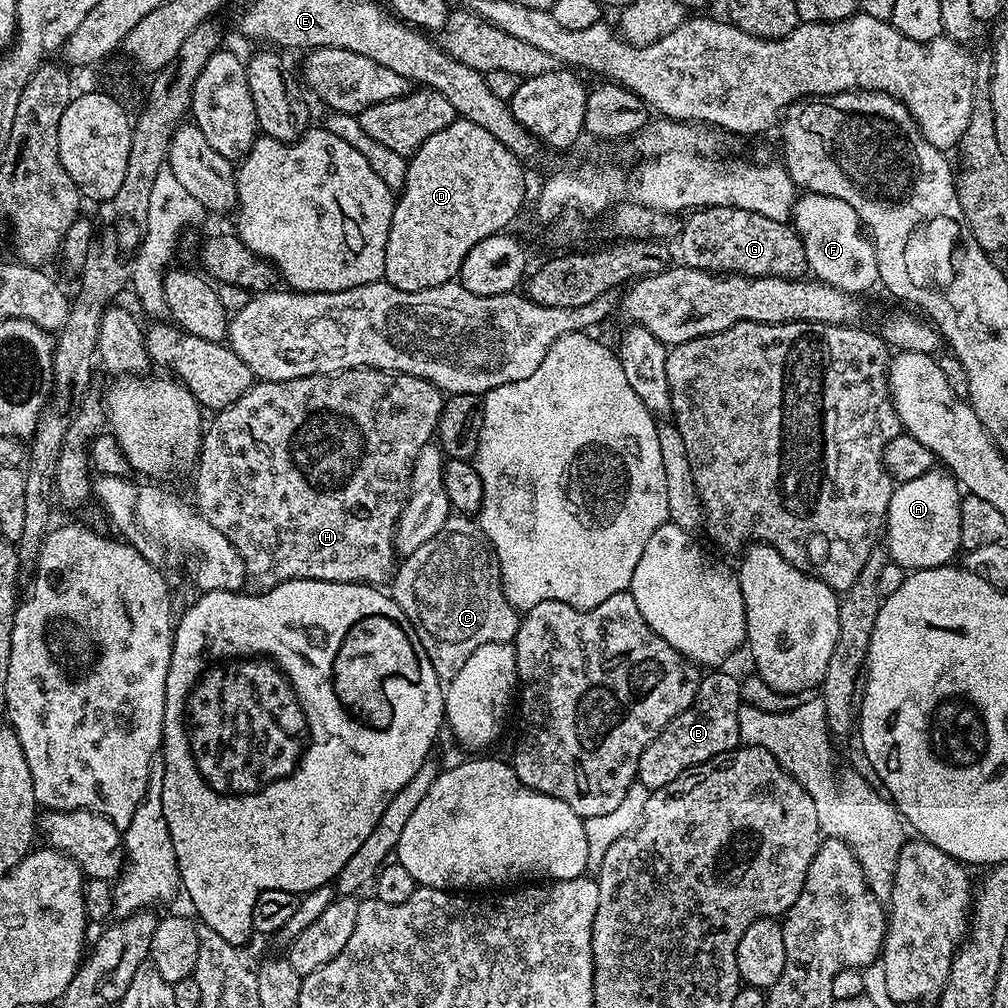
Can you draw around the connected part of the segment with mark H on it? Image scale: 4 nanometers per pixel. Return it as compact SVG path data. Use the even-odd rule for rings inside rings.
M350 368L347 372L338 372L327 376L303 376L302 378L290 378L289 380L266 380L253 383L252 387L244 392L242 398L238 398L228 408L219 409L212 420L212 425L207 425L200 441L200 455L195 465L196 472L196 504L200 517L214 530L218 530L234 546L234 550L240 555L244 563L244 571L249 577L265 576L268 582L281 580L333 580L339 584L370 584L384 586L391 581L398 567L398 553L396 551L396 523L400 517L400 511L404 509L404 501L408 499L408 481L412 478L414 458L418 458L418 450L426 446L433 439L436 423L440 421L440 415L444 409L445 393L428 380L417 376L411 376L405 372L383 372L377 368Z

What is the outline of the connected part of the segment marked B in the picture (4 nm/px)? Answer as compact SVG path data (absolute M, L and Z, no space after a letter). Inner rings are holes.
M724 670L709 671L712 672L709 676L701 675L694 702L690 702L690 706L686 706L682 714L675 716L658 734L658 738L654 738L650 746L646 746L646 750L642 750L642 758L638 758L638 770L636 771L639 784L649 790L661 788L666 786L666 782L674 782L674 778L678 778L683 772L688 772L698 767L699 764L705 764L706 761L713 760L716 756L733 752L734 749L741 747L740 723L738 722L738 714L742 707L740 684L730 673L720 671Z

